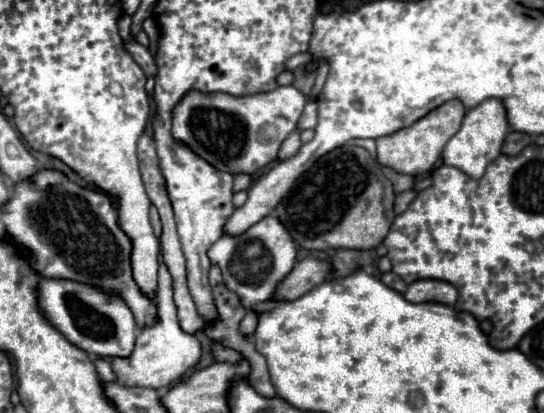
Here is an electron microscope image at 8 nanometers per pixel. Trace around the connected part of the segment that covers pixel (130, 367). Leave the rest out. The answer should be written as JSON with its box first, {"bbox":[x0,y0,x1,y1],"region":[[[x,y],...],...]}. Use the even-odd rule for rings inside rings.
{"bbox":[112,258,202,388],"region":[[[160,258],[160,274],[158,274],[158,320],[152,326],[146,326],[136,338],[136,348],[130,358],[118,360],[112,358],[112,368],[118,376],[118,382],[124,386],[146,386],[146,388],[168,388],[172,382],[180,380],[190,368],[200,362],[202,346],[192,334],[184,334],[176,320],[176,308],[172,302],[172,278],[162,264]]]}

